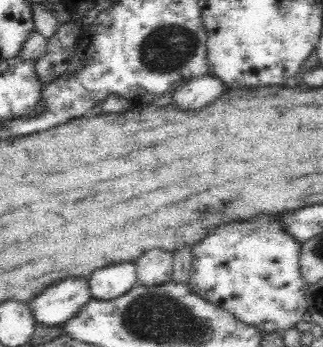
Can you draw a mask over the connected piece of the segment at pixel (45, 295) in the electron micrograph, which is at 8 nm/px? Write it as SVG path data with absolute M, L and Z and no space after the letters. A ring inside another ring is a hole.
M67 278L43 290L29 304L35 322L59 327L66 320L73 318L91 299L86 279Z

